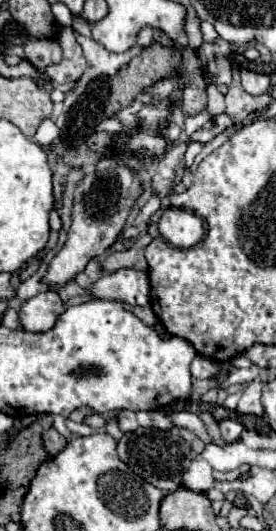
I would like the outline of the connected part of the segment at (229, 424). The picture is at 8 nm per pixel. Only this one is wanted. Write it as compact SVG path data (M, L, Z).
M226 419L220 423L220 433L222 433L222 439L226 443L236 443L242 435L244 427L238 423L238 421L232 421L232 419Z

